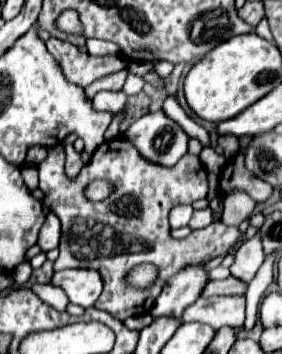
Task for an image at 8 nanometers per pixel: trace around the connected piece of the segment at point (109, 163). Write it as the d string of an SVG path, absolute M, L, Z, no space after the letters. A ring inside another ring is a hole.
M114 138L106 140L92 154L88 166L80 170L76 180L68 180L64 174L64 146L48 148L48 156L38 164L40 172L40 190L46 194L44 204L60 218L62 238L60 238L60 256L54 262L54 272L64 268L94 268L102 274L104 290L96 300L94 308L114 314L118 320L130 316L146 314L154 300L158 298L166 278L174 276L188 264L200 260L212 260L238 240L238 228L230 228L219 222L208 227L194 230L194 234L184 240L174 240L168 228L168 212L178 204L192 204L208 194L206 168L198 156L186 154L178 160L176 166L166 168L160 164L146 162L126 140ZM96 178L108 178L114 182L114 194L104 202L90 202L84 198L84 188ZM138 264L154 264L158 268L158 278L154 286L138 290L126 282L126 274Z

